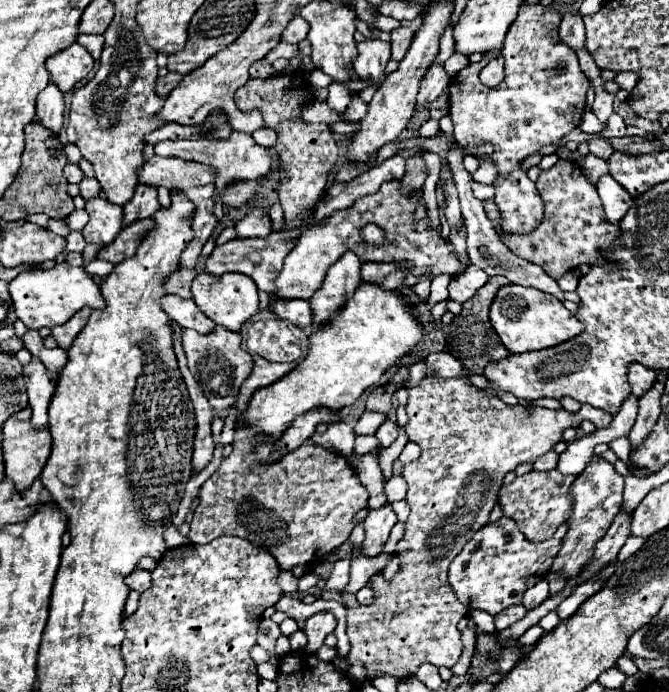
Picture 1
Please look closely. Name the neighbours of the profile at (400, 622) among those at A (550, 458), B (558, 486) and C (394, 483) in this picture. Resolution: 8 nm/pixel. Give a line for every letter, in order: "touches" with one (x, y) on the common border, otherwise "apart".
A: touches (542, 454)
B: touches (498, 492)
C: touches (407, 483)

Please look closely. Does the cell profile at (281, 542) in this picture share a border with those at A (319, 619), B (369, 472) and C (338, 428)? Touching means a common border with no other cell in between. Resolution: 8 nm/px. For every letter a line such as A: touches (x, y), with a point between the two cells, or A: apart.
A: apart
B: touches (362, 485)
C: touches (327, 449)

